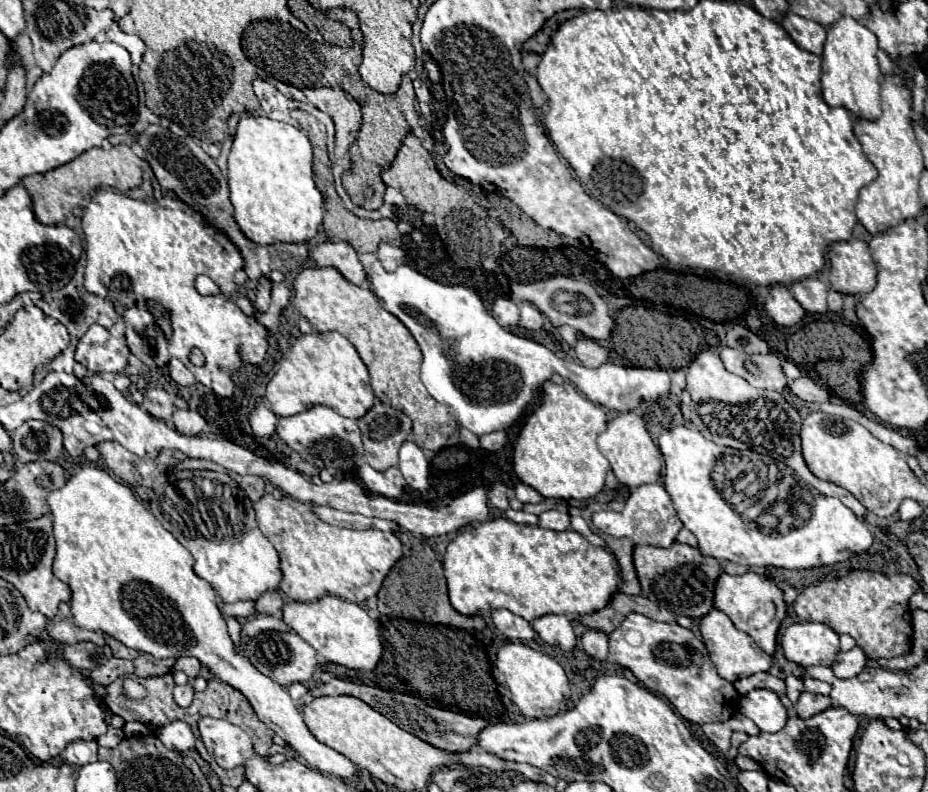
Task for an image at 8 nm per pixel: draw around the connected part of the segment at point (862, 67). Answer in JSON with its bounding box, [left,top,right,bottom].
[823,17,881,121]

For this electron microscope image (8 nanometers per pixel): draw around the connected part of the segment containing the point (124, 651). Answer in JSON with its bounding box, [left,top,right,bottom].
[105,635,139,659]

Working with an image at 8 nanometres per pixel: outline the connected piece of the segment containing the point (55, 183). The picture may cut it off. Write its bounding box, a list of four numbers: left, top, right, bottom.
[23,145,141,225]

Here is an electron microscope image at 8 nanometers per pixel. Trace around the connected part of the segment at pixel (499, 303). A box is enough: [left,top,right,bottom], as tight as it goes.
[491,297,519,327]

